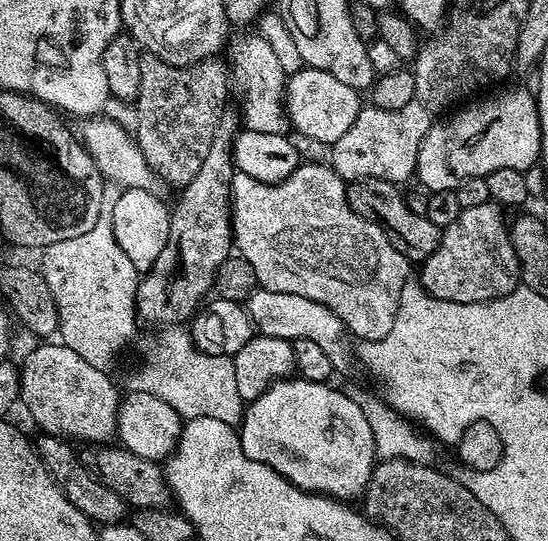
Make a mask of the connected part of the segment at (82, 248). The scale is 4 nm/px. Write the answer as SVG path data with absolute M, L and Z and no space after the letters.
M106 182L102 187L99 215L96 216L91 231L43 247L40 264L38 264L38 271L45 278L56 304L59 316L59 341L79 354L84 361L105 370L110 368L114 354L133 338L136 324L138 325L137 299L140 271L125 255L120 244L117 244L115 229L112 228L113 209L116 208L116 201L122 192L123 187L114 182Z

